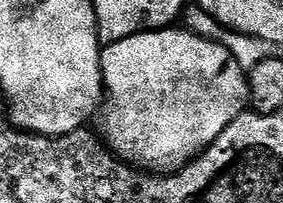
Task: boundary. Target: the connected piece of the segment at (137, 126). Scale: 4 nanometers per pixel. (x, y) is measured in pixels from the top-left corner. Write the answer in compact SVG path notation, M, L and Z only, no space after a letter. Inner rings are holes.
M168 27L165 29L155 29L151 33L138 33L129 39L121 39L117 43L106 46L101 53L103 59L103 87L105 96L101 102L101 112L99 117L98 136L110 152L114 153L120 161L140 170L146 171L152 175L170 175L179 172L191 161L194 161L204 149L208 149L233 123L233 119L244 112L245 102L249 97L249 77L242 65L235 62L234 57L218 41L212 41L206 37L200 37L198 33L192 33L183 27Z

